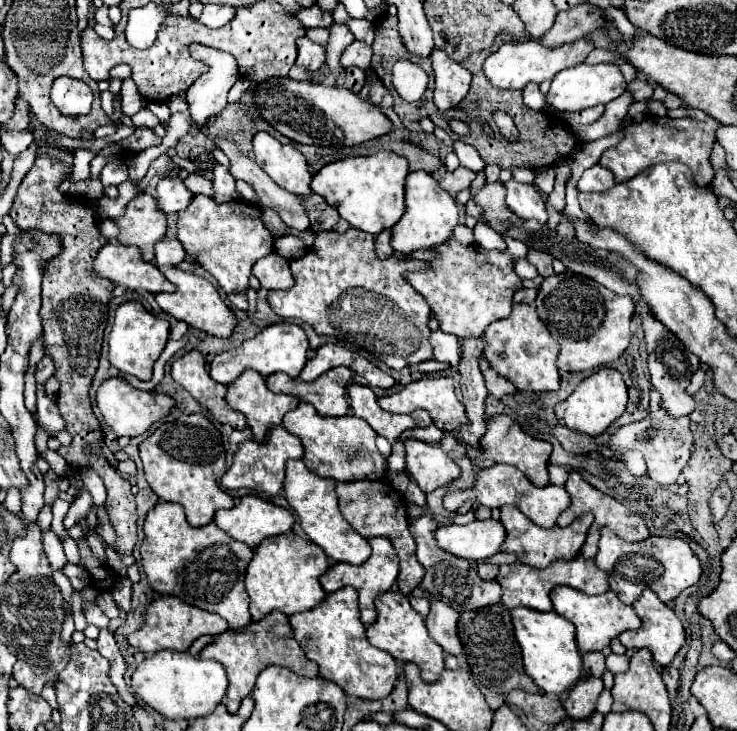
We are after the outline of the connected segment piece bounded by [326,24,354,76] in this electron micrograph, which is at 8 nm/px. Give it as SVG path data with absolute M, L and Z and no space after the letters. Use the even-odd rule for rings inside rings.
M332 24L330 26L330 42L326 46L326 64L334 74L344 76L344 68L340 66L340 54L344 48L354 40L352 32L344 24Z

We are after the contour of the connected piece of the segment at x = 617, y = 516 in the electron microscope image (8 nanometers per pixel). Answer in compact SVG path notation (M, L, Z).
M570 472L570 478L568 478L568 482L564 484L564 488L566 488L566 492L570 494L572 504L570 504L568 510L564 510L564 512L560 514L558 526L568 526L568 524L572 524L574 518L578 518L580 514L586 514L586 512L592 512L592 514L594 514L594 522L592 522L592 526L590 526L590 530L588 530L588 538L586 538L586 542L584 542L584 546L582 546L582 556L584 556L584 558L594 558L594 556L596 556L596 552L598 552L598 532L600 532L602 526L608 526L614 534L618 534L618 536L620 536L622 540L626 540L626 542L640 542L640 540L646 540L646 538L650 536L650 532L648 532L644 520L642 520L638 514L630 512L624 504L616 502L614 498L602 494L600 490L596 490L594 486L590 486L588 482L584 482L578 472Z

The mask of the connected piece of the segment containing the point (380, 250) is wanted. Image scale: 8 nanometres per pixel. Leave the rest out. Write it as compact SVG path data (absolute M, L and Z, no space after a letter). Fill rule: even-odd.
M384 230L376 236L376 254L378 254L378 258L388 258L388 256L392 256L394 254L394 250L392 250L392 246L390 246L390 230Z

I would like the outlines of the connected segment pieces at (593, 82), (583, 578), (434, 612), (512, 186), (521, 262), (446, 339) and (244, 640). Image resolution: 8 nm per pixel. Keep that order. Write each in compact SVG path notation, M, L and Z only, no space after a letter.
M582 62L574 68L558 72L552 80L552 86L550 86L550 92L546 94L546 98L554 110L578 112L578 110L584 110L584 108L590 108L596 104L608 104L610 100L622 96L626 92L626 86L628 86L628 82L624 80L624 76L616 64L594 64L594 66L590 66L590 64Z
M576 556L574 560L568 562L552 562L548 568L532 568L528 564L508 564L508 566L500 566L500 572L496 576L496 582L502 586L504 594L502 594L502 604L512 610L518 606L524 608L532 608L538 612L550 612L552 610L552 602L550 602L550 592L554 586L566 584L572 586L584 594L604 594L610 586L608 586L608 574L604 574L604 570L600 570L594 560L584 560L582 556Z
M426 594L430 600L430 612L426 616L426 624L430 630L430 636L450 654L458 656L462 654L460 640L456 636L456 622L458 622L458 612L450 606L446 606L442 600L436 600L434 596Z
M512 178L504 182L504 188L506 188L506 206L510 208L510 212L514 212L522 220L538 220L540 224L546 224L548 214L544 200L532 184L522 184Z
M518 258L518 260L514 262L514 270L516 270L516 274L518 274L520 278L530 278L530 280L534 280L534 278L538 276L536 268L534 268L526 258Z
M436 330L436 332L430 334L430 342L434 346L434 358L436 360L450 364L450 368L458 368L460 350L458 350L456 336L444 334L442 330Z
M272 612L260 622L252 622L244 630L226 630L224 634L216 636L216 640L200 652L202 658L218 660L226 668L230 684L224 696L224 706L228 708L228 712L234 714L238 710L242 698L246 698L252 692L256 676L270 664L286 666L300 676L318 676L318 664L306 658L306 654L300 650L300 646L290 634L292 634L292 628L290 628L288 616L280 612Z

